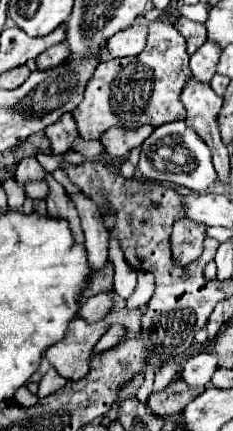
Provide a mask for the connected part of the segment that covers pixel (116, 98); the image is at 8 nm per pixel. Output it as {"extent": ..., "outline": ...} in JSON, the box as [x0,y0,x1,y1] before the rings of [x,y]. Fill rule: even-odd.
{"extent":[73,19,191,139],"outline":[[[157,19],[149,25],[149,37],[145,49],[137,57],[105,59],[89,87],[81,107],[73,111],[77,131],[83,139],[99,139],[109,127],[137,129],[141,125],[159,127],[177,119],[185,119],[185,105],[181,103],[181,91],[191,77],[189,53],[185,37],[167,19]]]}

